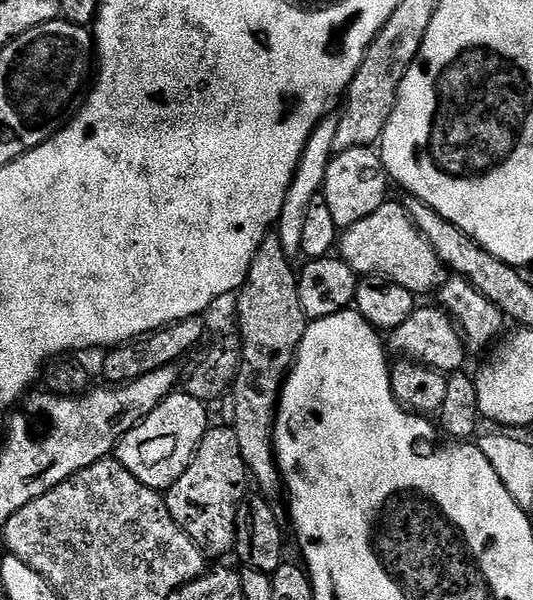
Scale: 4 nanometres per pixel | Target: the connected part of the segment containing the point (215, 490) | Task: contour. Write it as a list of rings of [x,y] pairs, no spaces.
[[[214,424],[207,429],[206,435],[200,440],[194,459],[190,461],[188,468],[170,485],[169,490],[165,491],[166,507],[172,520],[176,520],[182,531],[211,559],[225,559],[222,557],[234,550],[238,505],[248,494],[246,482],[248,486],[248,471],[244,464],[244,456],[240,456],[240,443],[236,440],[233,425]]]

